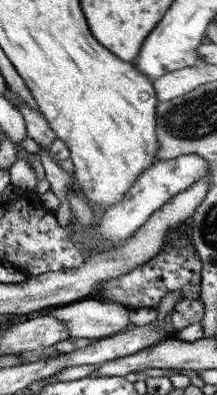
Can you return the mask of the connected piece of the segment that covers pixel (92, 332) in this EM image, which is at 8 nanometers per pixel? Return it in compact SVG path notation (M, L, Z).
M93 297L40 311L40 316L48 315L62 321L72 338L95 341L122 332L129 322L128 314L129 310L124 305Z

